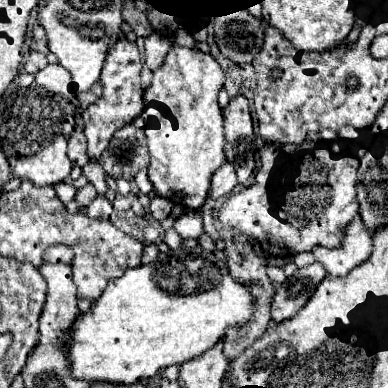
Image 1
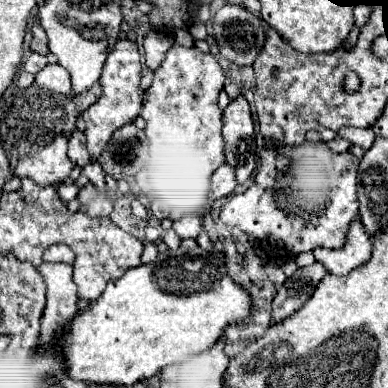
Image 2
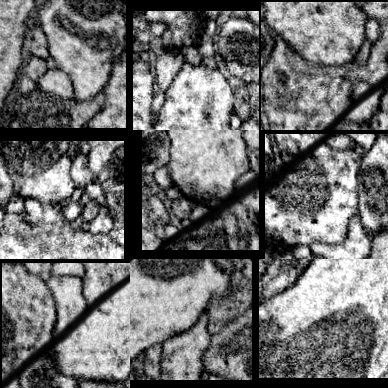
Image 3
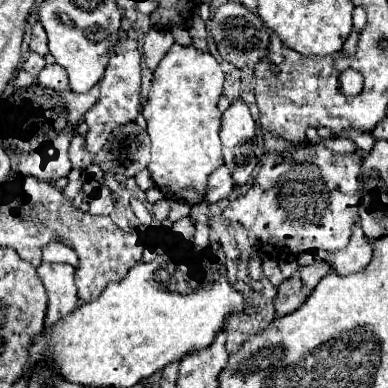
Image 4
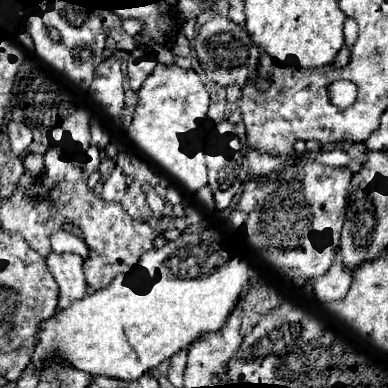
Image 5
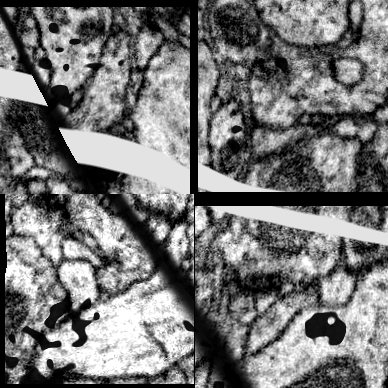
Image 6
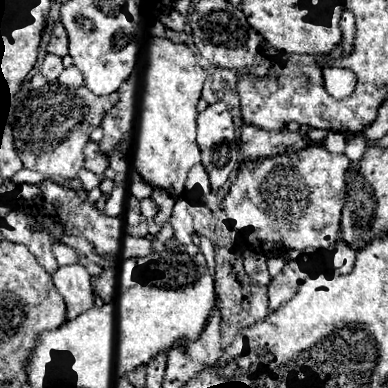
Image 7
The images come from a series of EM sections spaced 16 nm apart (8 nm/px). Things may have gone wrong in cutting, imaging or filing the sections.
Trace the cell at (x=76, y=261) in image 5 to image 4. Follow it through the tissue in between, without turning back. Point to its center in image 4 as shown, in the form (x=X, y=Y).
(x=58, y=279)

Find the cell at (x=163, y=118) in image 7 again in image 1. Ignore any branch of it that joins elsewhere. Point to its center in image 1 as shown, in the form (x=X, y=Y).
(x=185, y=129)

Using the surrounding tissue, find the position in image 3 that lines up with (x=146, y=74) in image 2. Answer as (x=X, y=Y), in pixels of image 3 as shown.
(x=158, y=95)

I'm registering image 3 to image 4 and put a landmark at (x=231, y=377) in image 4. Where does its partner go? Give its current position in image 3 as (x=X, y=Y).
(x=213, y=357)

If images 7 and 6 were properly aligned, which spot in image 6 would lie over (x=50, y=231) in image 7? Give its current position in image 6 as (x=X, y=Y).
(x=60, y=223)

